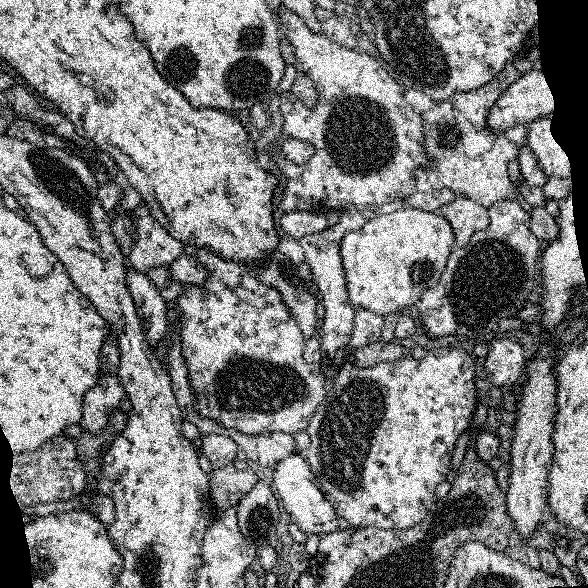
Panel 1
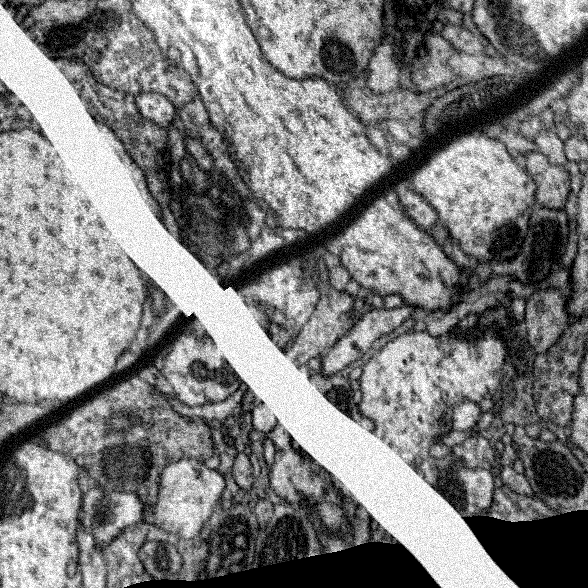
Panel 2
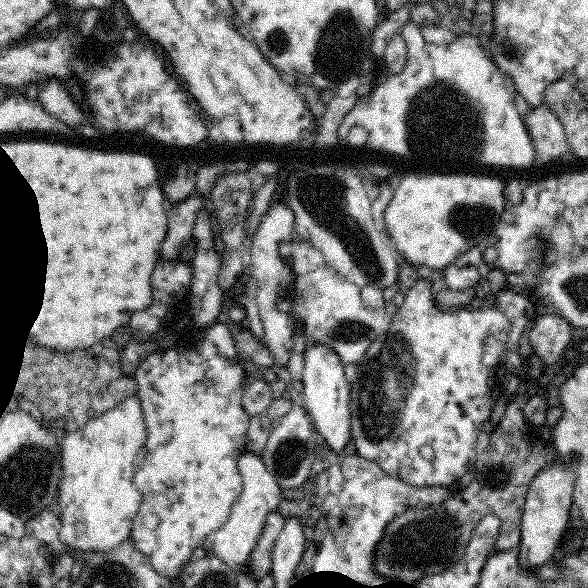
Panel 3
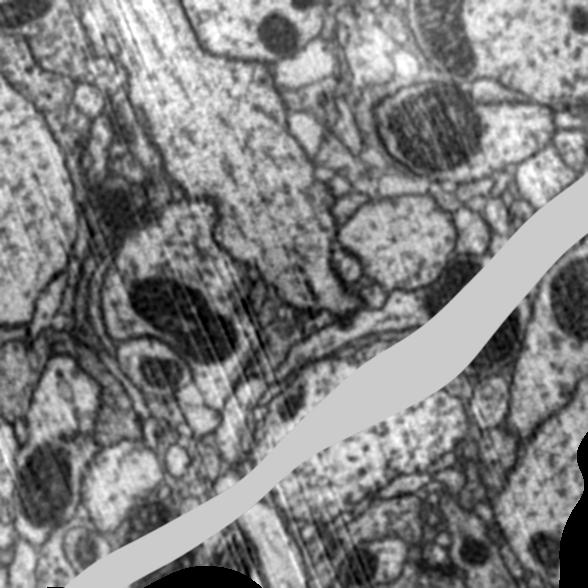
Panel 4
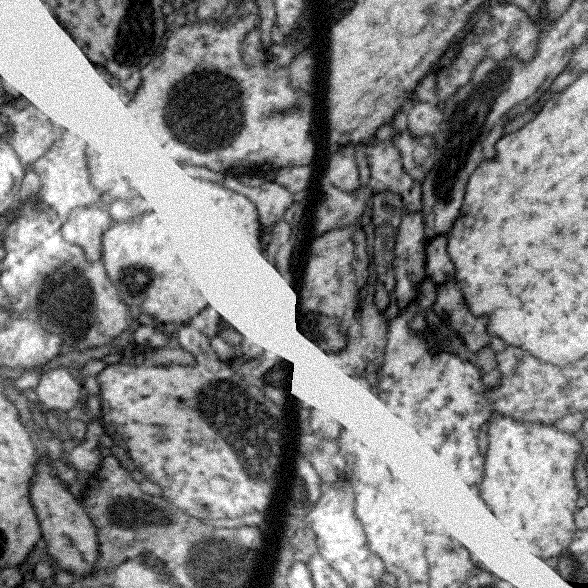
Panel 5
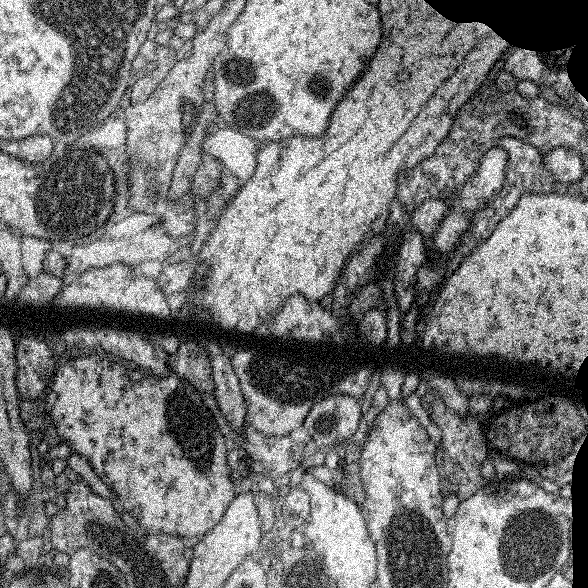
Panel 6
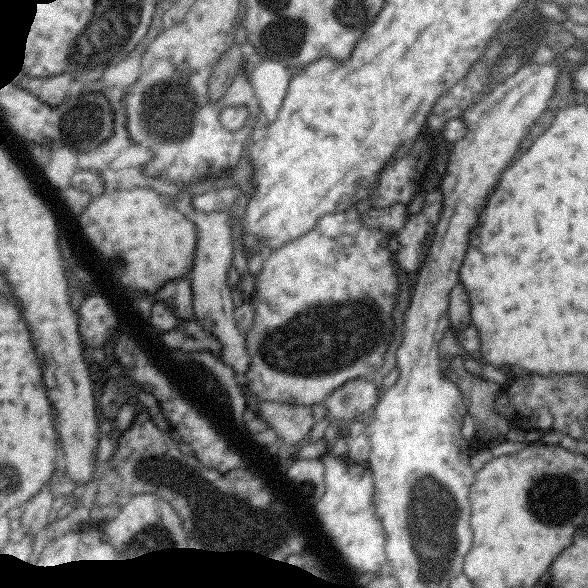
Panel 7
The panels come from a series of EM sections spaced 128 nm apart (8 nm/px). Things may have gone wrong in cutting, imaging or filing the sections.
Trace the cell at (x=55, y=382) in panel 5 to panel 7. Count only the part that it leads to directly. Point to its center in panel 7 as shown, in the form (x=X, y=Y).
(x=97, y=313)

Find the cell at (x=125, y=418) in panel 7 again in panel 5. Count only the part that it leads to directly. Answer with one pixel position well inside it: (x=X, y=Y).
(x=84, y=458)

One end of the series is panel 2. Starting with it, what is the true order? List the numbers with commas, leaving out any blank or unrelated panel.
2, 4, 6, 7, 1, 5, 3

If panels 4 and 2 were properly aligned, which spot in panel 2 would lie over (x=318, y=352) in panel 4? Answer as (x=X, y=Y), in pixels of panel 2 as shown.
(x=399, y=318)

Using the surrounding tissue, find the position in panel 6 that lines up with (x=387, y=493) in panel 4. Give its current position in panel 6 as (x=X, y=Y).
(x=103, y=493)

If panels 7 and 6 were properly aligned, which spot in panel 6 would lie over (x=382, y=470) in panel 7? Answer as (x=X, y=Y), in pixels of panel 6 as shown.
(x=366, y=497)

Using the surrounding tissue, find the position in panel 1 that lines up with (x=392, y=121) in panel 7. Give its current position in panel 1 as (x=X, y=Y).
(x=155, y=179)

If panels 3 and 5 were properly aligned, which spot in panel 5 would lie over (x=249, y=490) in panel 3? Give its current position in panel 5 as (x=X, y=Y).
(x=341, y=521)

